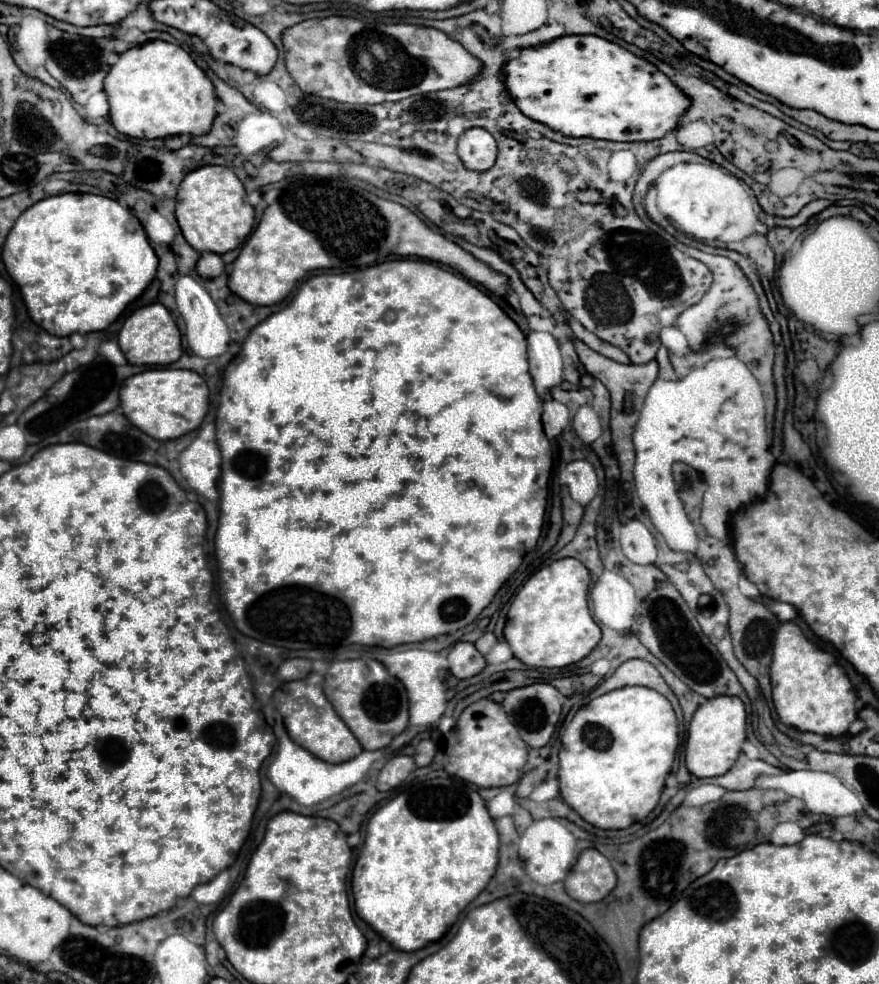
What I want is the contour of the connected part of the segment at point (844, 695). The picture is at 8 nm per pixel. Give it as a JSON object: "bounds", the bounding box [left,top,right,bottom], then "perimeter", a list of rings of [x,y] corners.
{"bounds":[770,623,856,737],"perimeter":[[[782,623],[770,663],[772,701],[778,719],[798,731],[810,731],[826,737],[840,737],[856,721],[856,693],[846,673],[836,665],[834,655],[810,643],[794,623]]]}

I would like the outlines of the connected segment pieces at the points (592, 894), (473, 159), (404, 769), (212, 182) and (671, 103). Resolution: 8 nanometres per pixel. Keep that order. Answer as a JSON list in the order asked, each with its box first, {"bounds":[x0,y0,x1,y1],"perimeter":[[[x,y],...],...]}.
[{"bounds":[564,849,616,903],"perimeter":[[[584,849],[564,881],[566,893],[580,903],[602,901],[616,887],[610,861],[596,849]]]},{"bounds":[458,129,496,171],"perimeter":[[[466,129],[458,139],[458,157],[470,171],[488,171],[496,161],[496,141],[486,129]]]},{"bounds":[376,755,414,791],"perimeter":[[[396,755],[392,757],[380,771],[378,781],[376,781],[376,789],[378,791],[390,791],[394,787],[398,787],[414,769],[414,759],[408,755]]]},{"bounds":[176,165,254,253],"perimeter":[[[206,165],[190,171],[176,195],[176,219],[186,241],[200,253],[228,253],[240,247],[254,227],[254,209],[246,205],[246,191],[232,169]]]},{"bounds":[502,35,688,141],"perimeter":[[[566,35],[538,47],[520,49],[518,57],[502,65],[504,85],[516,107],[530,119],[560,131],[566,137],[594,137],[608,141],[654,141],[678,125],[688,97],[664,77],[652,63],[636,57],[624,47],[596,35]]]}]

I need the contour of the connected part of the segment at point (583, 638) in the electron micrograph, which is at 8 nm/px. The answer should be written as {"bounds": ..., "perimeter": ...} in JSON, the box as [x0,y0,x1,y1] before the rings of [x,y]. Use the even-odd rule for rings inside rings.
{"bounds":[504,559,602,667],"perimeter":[[[558,559],[532,575],[510,605],[504,639],[530,667],[566,667],[584,659],[602,639],[588,609],[590,573],[576,559]]]}

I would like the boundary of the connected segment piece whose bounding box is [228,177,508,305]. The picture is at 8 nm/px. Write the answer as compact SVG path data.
M292 177L288 179L278 197L278 203L272 203L266 207L256 231L248 237L238 259L232 263L232 269L228 275L228 287L232 293L236 293L238 297L242 297L244 301L252 305L274 305L274 303L280 303L284 297L288 297L294 285L308 271L332 269L332 267L338 267L338 269L368 267L368 265L380 263L380 259L388 255L438 261L442 265L456 269L466 279L484 285L496 295L504 295L504 289L508 287L508 279L504 275L492 271L484 263L480 265L478 259L474 259L470 253L466 253L462 247L458 247L444 235L432 231L424 221L420 221L420 217L416 217L410 209L402 207L400 203L380 199L374 193L368 193L364 189L354 189L354 195L352 195L352 185L344 177L334 177L334 179Z

